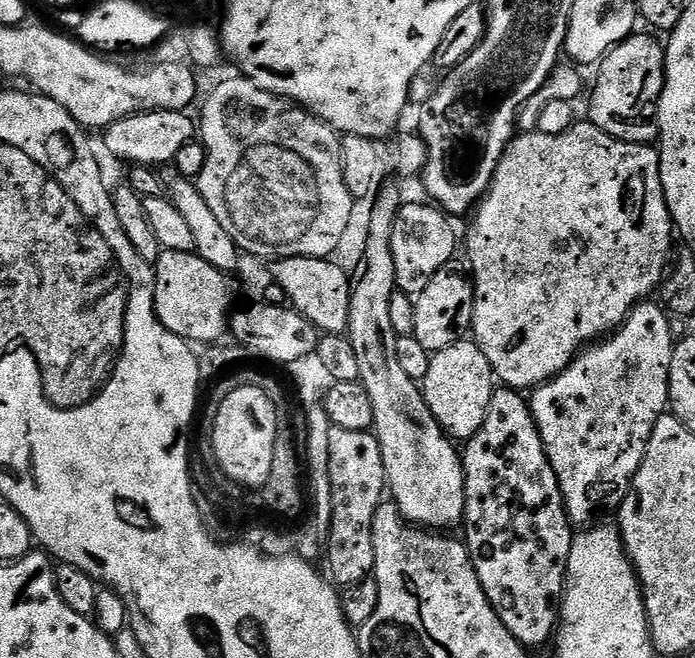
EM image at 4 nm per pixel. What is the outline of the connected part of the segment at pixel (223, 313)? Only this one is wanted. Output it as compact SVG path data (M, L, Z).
M169 252L159 253L161 256L154 260L154 283L152 285L152 298L156 303L156 317L175 336L181 336L184 340L195 342L200 346L208 346L219 341L220 335L225 335L230 324L230 309L233 307L232 296L228 293L229 277L219 272L210 262L206 262L195 252Z

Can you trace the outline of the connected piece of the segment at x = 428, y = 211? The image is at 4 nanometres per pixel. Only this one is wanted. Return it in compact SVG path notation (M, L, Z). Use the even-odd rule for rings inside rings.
M401 203L400 211L396 213L394 234L390 234L396 287L413 298L430 286L430 278L434 278L434 274L453 263L452 255L456 252L453 217L439 207L428 204Z

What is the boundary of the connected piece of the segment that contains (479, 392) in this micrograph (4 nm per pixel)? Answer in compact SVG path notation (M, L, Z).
M462 338L446 350L431 353L430 370L422 381L424 401L430 414L453 441L467 442L482 426L494 391L494 377L486 354L471 339Z

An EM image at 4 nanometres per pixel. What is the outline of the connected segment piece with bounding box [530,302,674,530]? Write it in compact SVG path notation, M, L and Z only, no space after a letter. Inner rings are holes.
M652 303L637 304L615 332L581 351L563 372L539 385L530 396L532 417L540 431L544 453L558 478L560 493L564 495L568 523L580 530L607 521L604 519L611 512L612 515L619 513L620 504L627 498L632 479L646 454L650 434L658 418L665 415L669 407L668 379L674 347L673 321L659 303Z

